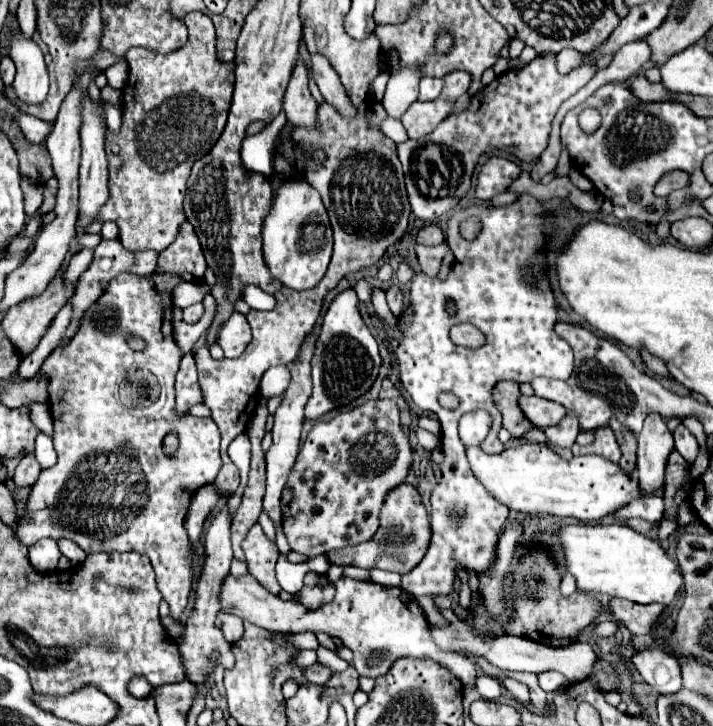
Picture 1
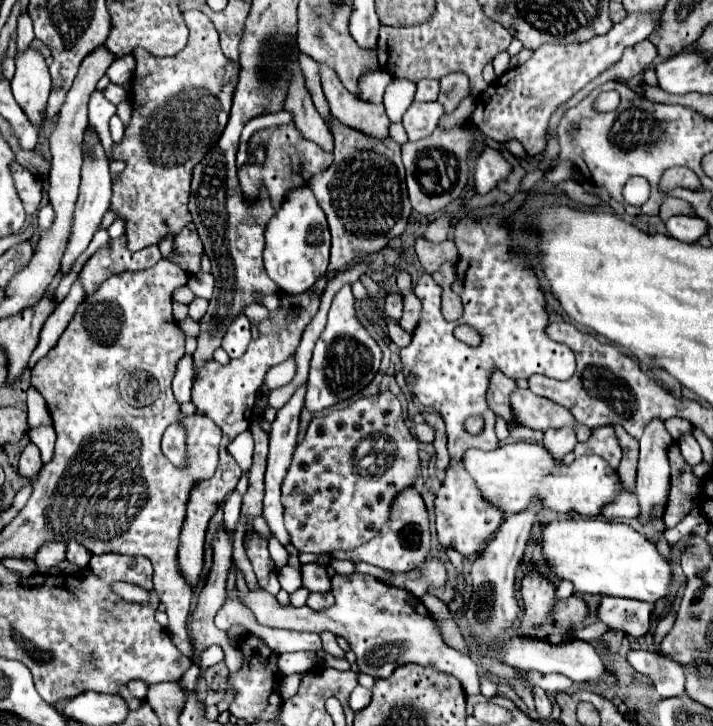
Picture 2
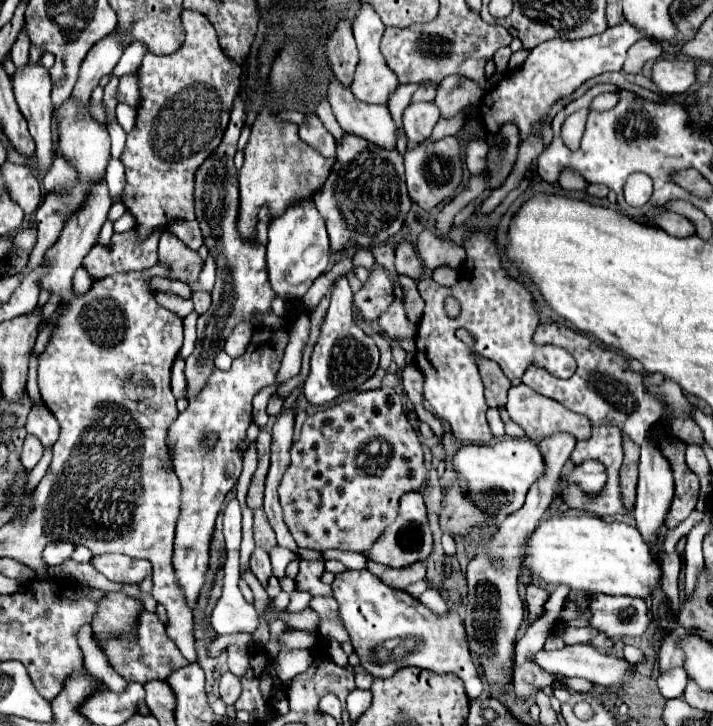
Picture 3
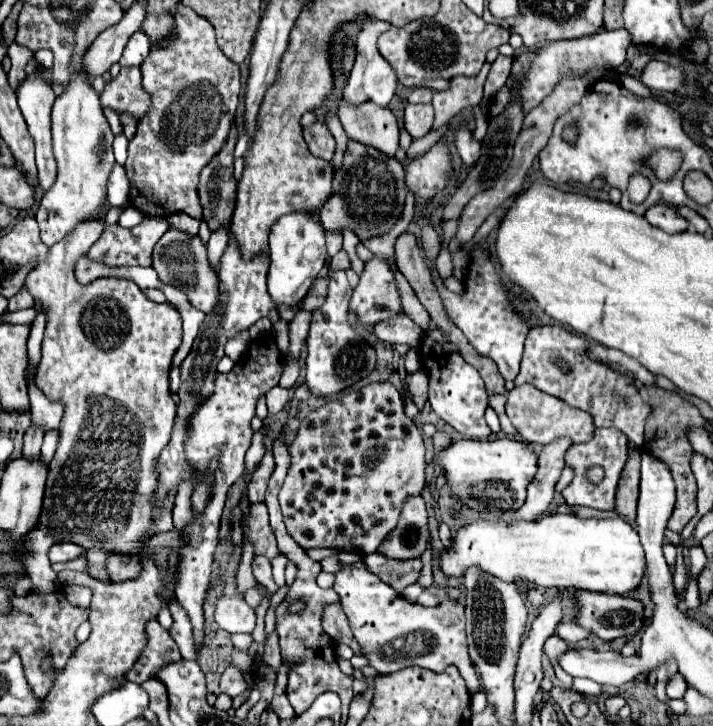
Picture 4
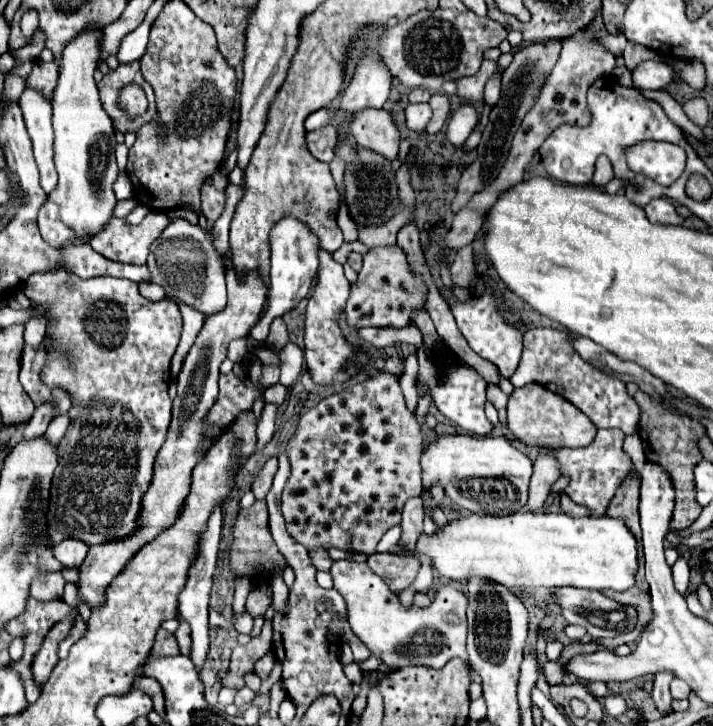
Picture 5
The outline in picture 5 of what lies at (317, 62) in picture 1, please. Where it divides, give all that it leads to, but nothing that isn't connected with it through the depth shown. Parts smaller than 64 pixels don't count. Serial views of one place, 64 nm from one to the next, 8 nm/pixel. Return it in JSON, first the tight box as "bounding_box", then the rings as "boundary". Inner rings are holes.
{"bounding_box":[348,108,400,160],"boundary":[[[368,108],[358,114],[352,114],[348,124],[350,138],[368,150],[374,150],[388,160],[398,158],[398,142],[400,134],[394,124],[394,118],[386,110]]]}

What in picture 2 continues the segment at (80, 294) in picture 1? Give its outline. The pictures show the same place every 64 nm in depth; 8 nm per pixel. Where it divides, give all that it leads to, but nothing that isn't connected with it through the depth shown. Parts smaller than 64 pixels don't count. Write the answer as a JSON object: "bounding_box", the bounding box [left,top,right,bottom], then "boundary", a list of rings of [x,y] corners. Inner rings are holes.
{"bounding_box":[80,236,162,296],"boundary":[[[120,236],[110,240],[108,248],[100,248],[82,268],[80,282],[84,284],[84,296],[92,296],[92,292],[112,274],[120,274],[126,270],[148,270],[156,266],[162,258],[156,246],[148,246],[140,252],[130,252],[126,248],[126,238]]]}

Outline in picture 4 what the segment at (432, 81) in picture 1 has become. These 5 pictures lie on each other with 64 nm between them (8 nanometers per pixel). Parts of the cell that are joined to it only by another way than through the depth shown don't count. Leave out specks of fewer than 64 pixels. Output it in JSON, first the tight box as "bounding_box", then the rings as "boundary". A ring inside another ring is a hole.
{"bounding_box":[408,88,432,104],"boundary":[[[414,88],[410,94],[408,94],[408,102],[412,104],[418,104],[418,102],[430,102],[432,100],[432,90],[430,88]]]}

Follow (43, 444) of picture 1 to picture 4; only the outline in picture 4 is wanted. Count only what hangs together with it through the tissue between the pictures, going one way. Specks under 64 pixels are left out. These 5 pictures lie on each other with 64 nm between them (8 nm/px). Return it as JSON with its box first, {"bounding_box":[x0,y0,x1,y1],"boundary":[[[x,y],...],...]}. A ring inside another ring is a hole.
{"bounding_box":[28,382,62,432],"boundary":[[[34,382],[28,384],[28,394],[30,394],[30,420],[32,426],[42,428],[44,432],[50,430],[58,430],[60,426],[60,418],[62,418],[62,406],[58,402],[50,402],[38,388]]]}

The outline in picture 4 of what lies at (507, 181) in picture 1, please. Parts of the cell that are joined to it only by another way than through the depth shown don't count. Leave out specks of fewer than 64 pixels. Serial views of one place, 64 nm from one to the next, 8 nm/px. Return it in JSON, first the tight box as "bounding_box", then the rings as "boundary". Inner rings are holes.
{"bounding_box":[454,128,480,166],"boundary":[[[458,128],[456,130],[456,142],[454,144],[456,144],[458,154],[462,156],[464,164],[466,166],[474,166],[476,160],[480,158],[480,142],[472,138],[468,128]]]}

